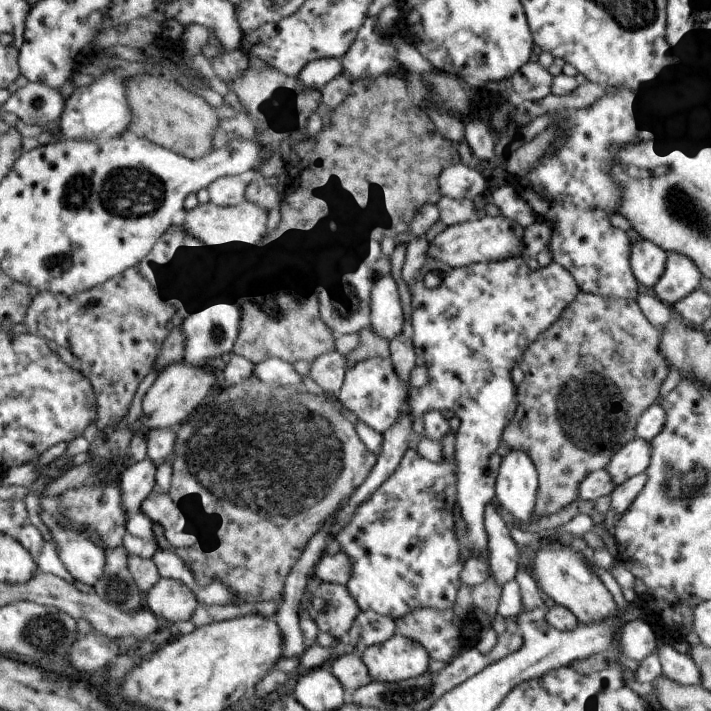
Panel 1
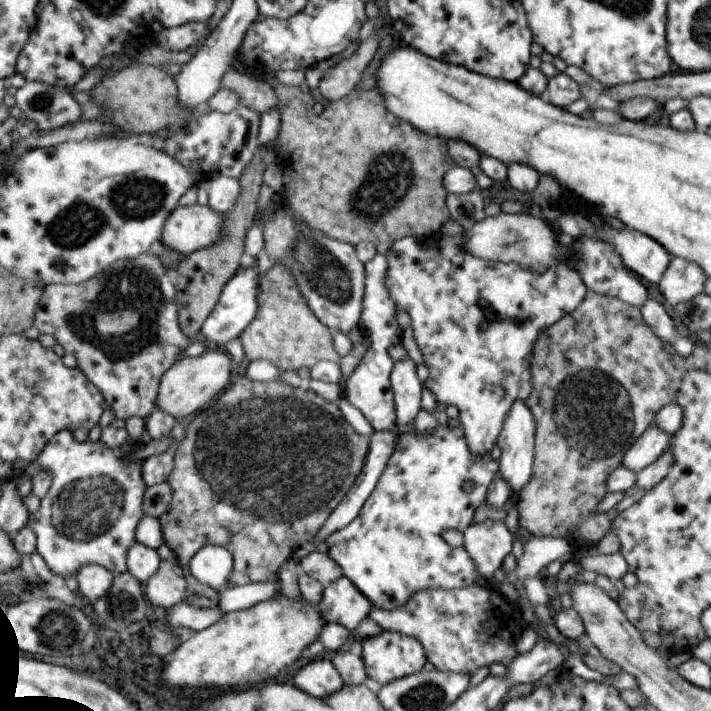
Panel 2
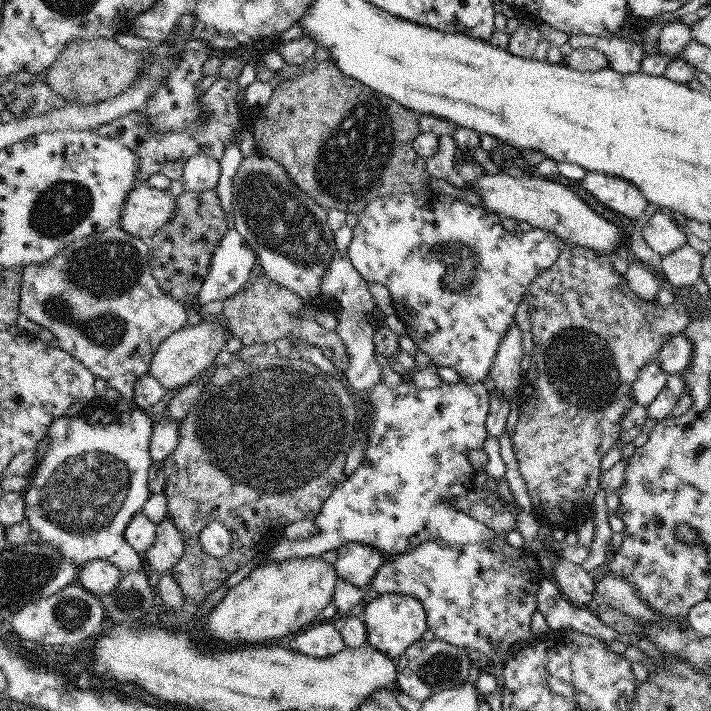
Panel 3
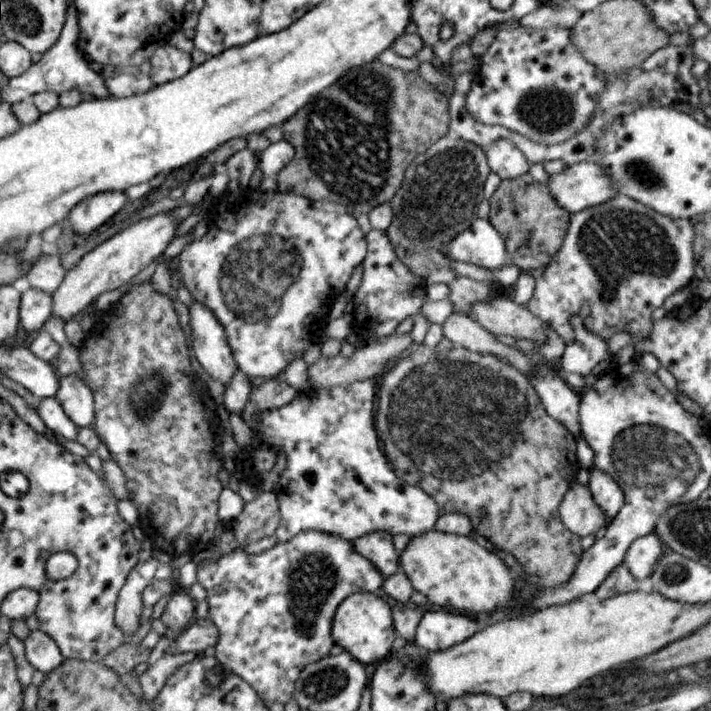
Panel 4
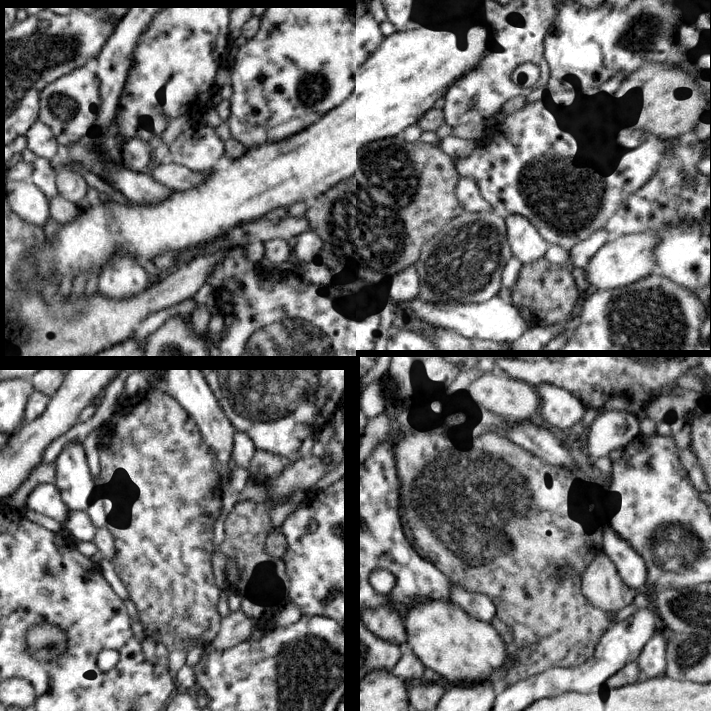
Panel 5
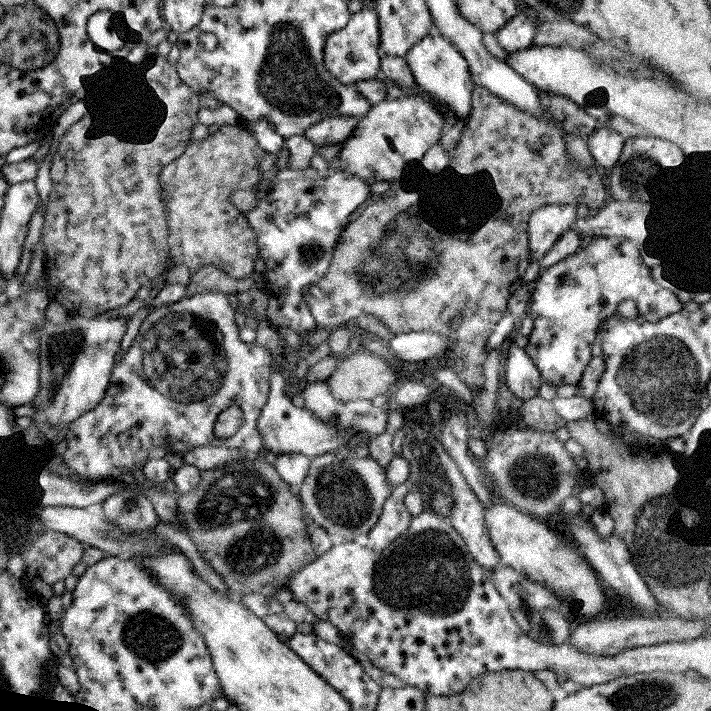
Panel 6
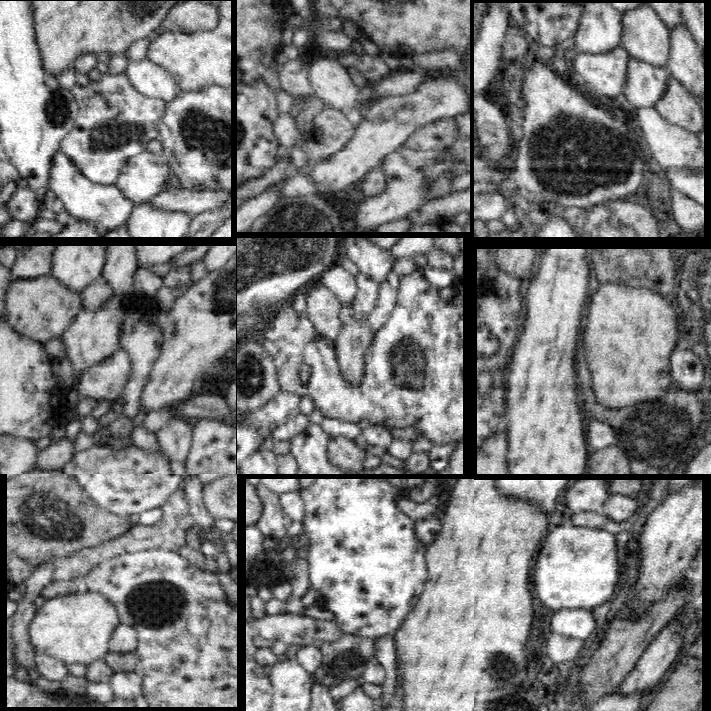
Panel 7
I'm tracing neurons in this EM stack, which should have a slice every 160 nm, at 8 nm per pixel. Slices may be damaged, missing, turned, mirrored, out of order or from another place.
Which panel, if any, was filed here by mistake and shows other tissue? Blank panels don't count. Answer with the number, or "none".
7

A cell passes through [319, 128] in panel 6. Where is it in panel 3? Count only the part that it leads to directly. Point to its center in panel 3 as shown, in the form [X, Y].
[359, 565]

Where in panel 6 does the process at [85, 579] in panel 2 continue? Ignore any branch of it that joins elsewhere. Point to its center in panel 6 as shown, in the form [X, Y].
[603, 144]

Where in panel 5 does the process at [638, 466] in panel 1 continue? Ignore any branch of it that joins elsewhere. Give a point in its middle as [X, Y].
[74, 481]

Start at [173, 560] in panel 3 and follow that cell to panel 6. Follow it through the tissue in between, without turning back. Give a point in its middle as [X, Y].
[545, 223]

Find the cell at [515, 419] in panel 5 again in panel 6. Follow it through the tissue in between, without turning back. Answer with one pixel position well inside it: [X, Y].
[360, 374]

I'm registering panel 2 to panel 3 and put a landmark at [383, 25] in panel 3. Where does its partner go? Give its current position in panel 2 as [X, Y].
[420, 60]

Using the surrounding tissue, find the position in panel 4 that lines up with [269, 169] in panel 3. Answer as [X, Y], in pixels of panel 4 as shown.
[439, 160]

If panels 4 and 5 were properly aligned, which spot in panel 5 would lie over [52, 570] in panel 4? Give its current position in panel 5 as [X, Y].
[57, 661]

